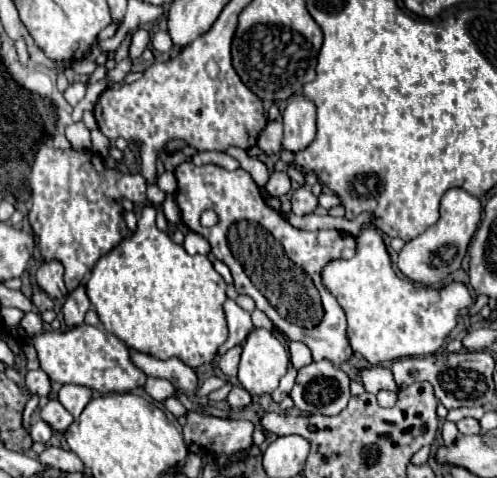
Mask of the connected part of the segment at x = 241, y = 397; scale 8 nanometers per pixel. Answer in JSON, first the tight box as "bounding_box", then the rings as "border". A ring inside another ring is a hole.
{"bounding_box":[227,385,251,409],"border":[[[235,385],[233,391],[227,395],[227,403],[229,403],[233,409],[241,409],[241,407],[245,407],[245,405],[251,403],[251,395],[249,395],[243,387]]]}

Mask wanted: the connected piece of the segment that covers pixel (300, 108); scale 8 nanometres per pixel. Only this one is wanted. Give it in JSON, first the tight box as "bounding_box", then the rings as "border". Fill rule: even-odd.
{"bounding_box":[283,93,315,151],"border":[[[301,93],[291,95],[283,111],[283,147],[287,151],[301,151],[315,139],[315,103]]]}

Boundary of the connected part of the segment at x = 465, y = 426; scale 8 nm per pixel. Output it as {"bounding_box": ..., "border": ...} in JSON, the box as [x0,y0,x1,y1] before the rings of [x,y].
{"bounding_box":[457,417,481,435],"border":[[[465,417],[461,421],[457,421],[457,429],[463,433],[463,435],[471,435],[471,433],[479,433],[481,431],[481,425],[477,419],[473,417]]]}

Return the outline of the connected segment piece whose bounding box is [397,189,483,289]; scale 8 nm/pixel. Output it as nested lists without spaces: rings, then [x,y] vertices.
[[[449,189],[441,199],[441,219],[425,229],[415,239],[407,241],[397,257],[399,271],[411,279],[413,283],[425,285],[425,287],[443,287],[451,281],[451,273],[461,269],[461,261],[467,253],[467,245],[481,221],[481,203],[471,197],[463,189]]]

